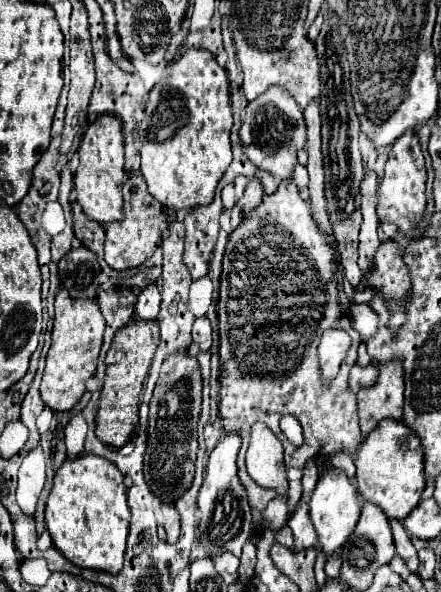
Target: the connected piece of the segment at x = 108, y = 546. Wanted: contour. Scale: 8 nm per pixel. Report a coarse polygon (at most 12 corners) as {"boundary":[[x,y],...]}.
{"boundary":[[91,454],[63,462],[47,500],[53,546],[119,574],[123,474]]}

